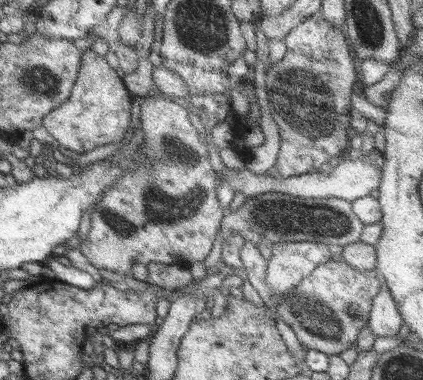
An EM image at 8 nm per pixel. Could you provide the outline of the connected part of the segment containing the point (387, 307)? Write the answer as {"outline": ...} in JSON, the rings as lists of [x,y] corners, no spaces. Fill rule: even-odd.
{"outline":[[[381,280],[381,289],[373,297],[368,318],[368,327],[376,337],[397,336],[403,326],[403,317],[397,308],[391,291],[385,285],[385,281]]]}

